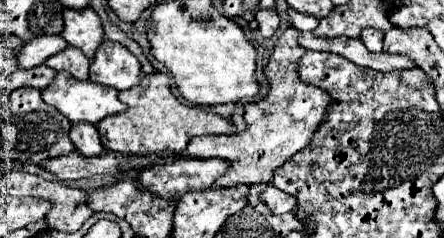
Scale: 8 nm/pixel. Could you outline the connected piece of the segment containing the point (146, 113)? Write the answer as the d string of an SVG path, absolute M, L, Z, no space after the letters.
M154 72L146 74L140 86L122 90L118 98L128 106L124 114L104 118L96 128L100 130L104 148L130 156L148 156L148 154L168 154L172 158L182 158L188 142L194 136L202 134L234 134L236 126L228 118L208 112L204 108L182 104L170 88L170 78L166 74Z

